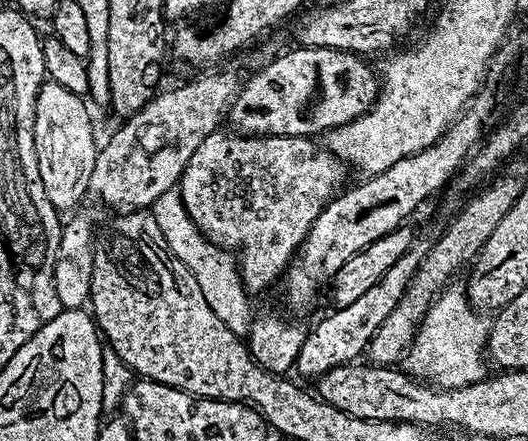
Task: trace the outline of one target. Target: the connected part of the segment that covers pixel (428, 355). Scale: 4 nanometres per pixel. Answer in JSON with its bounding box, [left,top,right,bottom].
[401,288,489,389]

